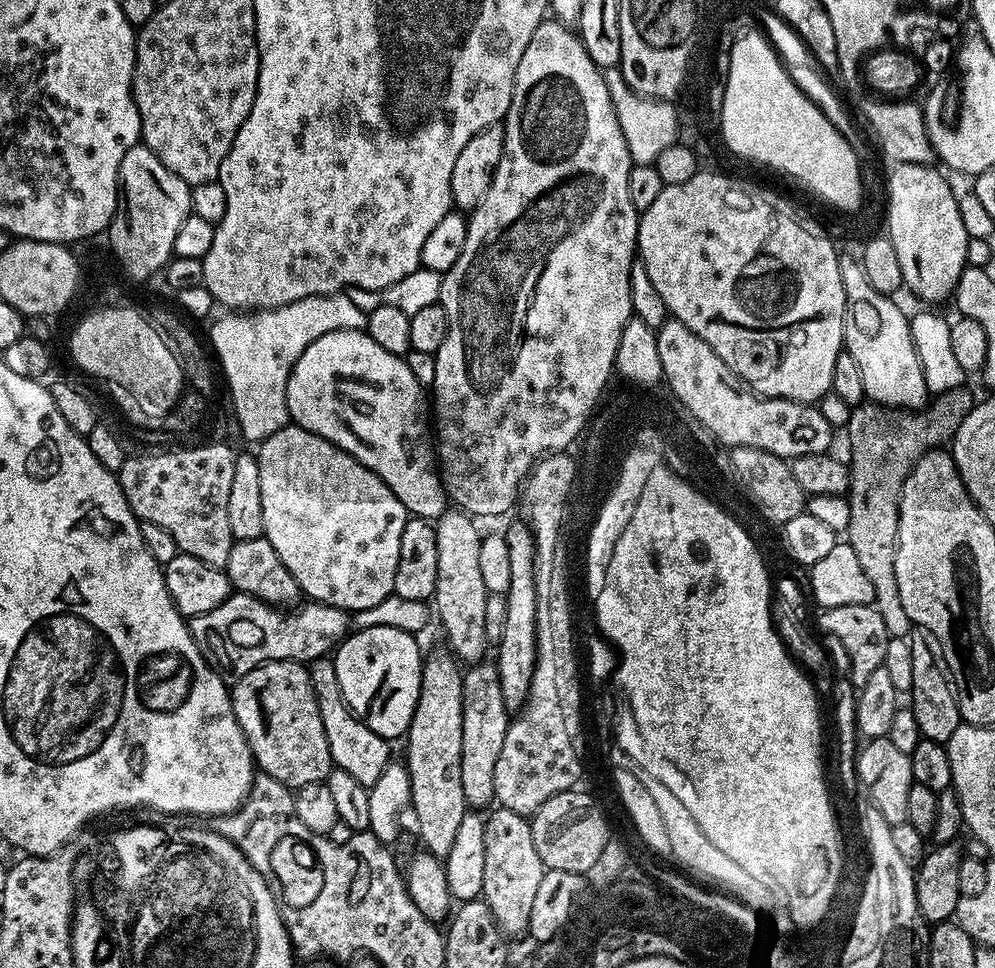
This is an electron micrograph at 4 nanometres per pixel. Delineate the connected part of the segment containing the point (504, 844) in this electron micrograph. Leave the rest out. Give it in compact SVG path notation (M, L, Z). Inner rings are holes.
M497 807L484 825L486 838L486 878L482 899L494 904L493 918L505 937L524 936L530 922L530 909L546 871L538 850L534 850L534 834L529 817L514 814L514 810Z

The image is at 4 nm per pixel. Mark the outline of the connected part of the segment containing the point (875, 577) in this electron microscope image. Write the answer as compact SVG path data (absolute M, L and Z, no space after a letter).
M952 386L941 391L937 395L941 395L937 400L935 397L931 403L919 410L888 408L884 404L865 402L855 405L850 414L850 422L846 429L848 448L852 451L852 460L850 459L848 469L850 486L846 493L850 502L850 526L846 533L846 543L858 557L858 563L862 566L866 579L870 581L870 586L874 586L874 607L878 610L878 614L882 614L882 622L886 622L889 637L907 637L914 627L911 618L906 614L906 606L902 606L902 597L898 594L898 578L894 578L894 554L896 553L902 486L914 465L926 453L947 445L955 436L958 426L962 426L966 414L970 414L974 406L971 390L956 387L960 386Z

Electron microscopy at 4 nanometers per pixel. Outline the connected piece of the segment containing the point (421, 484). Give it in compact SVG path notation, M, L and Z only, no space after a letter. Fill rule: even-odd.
M342 330L341 332L322 334L322 338L318 338L310 346L306 346L306 350L298 358L296 365L292 367L292 373L288 379L288 415L291 423L299 424L308 432L318 434L323 440L329 440L331 444L350 453L358 462L362 462L362 466L366 466L371 472L378 474L378 478L382 478L382 482L386 482L386 486L390 486L390 490L394 490L394 494L404 503L405 508L412 516L421 516L424 520L435 522L449 507L450 501L441 485L438 464L434 459L434 436L430 431L430 408L429 405L428 408L424 405L426 388L425 385L424 388L420 385L419 378L412 373L408 362L405 357L390 354L390 350L382 350L382 346L378 346L378 342L374 342L374 338L370 338L367 331L364 330L359 332Z

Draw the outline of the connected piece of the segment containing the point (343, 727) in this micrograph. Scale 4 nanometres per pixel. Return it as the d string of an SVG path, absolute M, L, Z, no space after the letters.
M319 656L317 660L313 660L307 665L307 670L310 682L313 684L313 694L321 714L326 741L329 742L330 758L333 765L346 770L346 774L352 775L357 782L362 782L364 788L372 788L374 782L378 782L378 778L382 778L382 770L386 770L386 766L390 762L389 741L374 734L374 730L370 730L370 726L363 724L360 718L350 710L350 706L344 700L342 686L338 686L338 670L335 659Z

